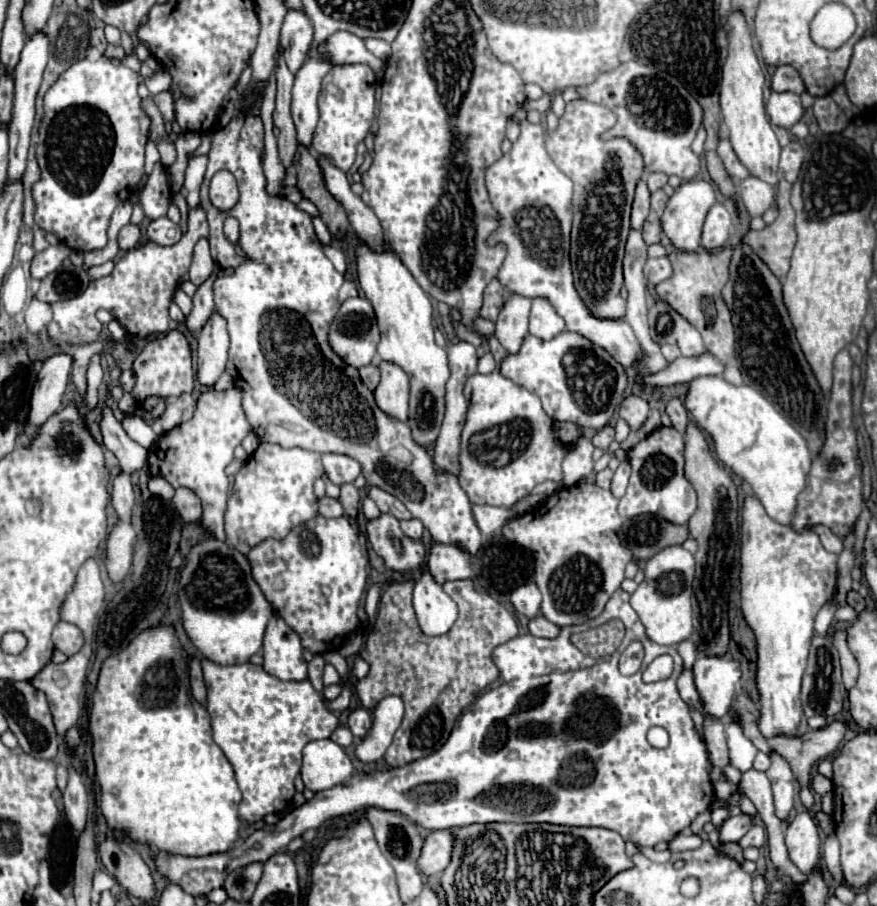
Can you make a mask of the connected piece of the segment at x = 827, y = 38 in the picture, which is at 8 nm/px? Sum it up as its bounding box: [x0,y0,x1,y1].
[809,4,855,50]

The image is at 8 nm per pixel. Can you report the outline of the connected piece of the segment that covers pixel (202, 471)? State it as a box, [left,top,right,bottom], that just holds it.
[149,388,251,540]

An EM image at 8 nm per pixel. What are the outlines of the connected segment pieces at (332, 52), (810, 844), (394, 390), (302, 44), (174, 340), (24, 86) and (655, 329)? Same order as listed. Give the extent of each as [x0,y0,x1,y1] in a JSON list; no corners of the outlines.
[[319,32,385,76],[785,810,821,874],[375,360,409,422],[279,10,313,74],[133,330,195,404],[7,32,49,182],[647,298,705,356]]

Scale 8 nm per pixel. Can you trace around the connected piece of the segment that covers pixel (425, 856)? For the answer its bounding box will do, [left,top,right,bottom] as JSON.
[417,830,453,876]

